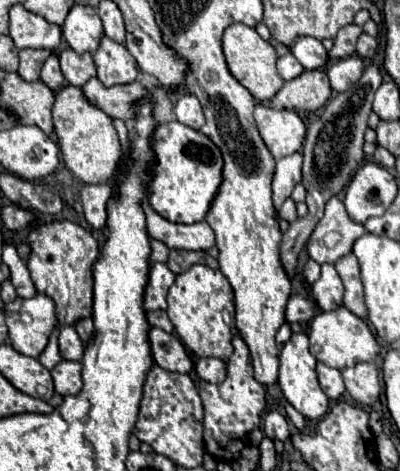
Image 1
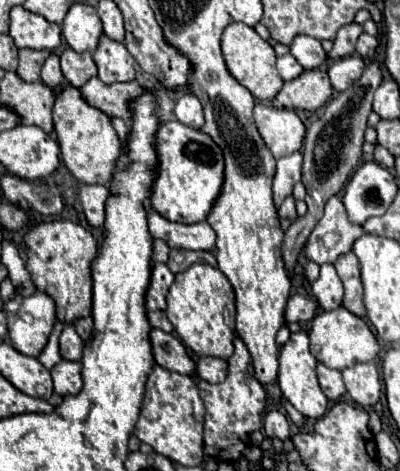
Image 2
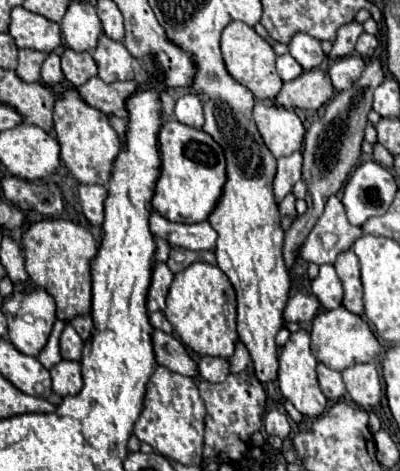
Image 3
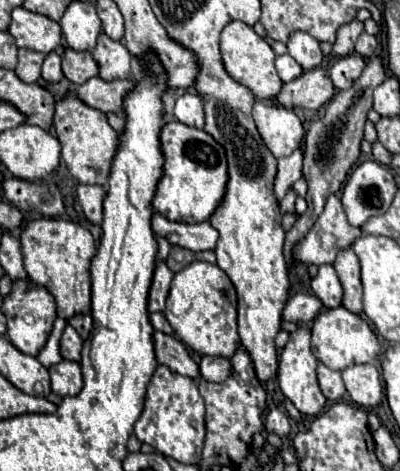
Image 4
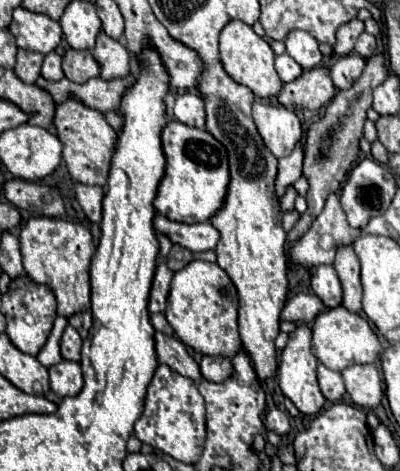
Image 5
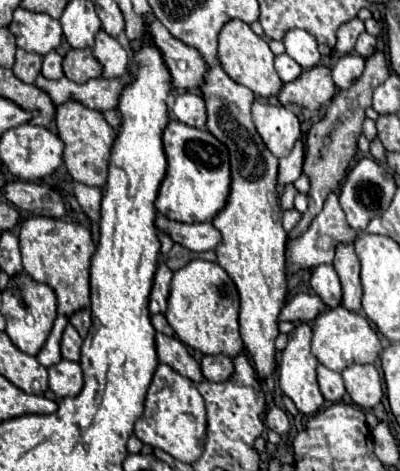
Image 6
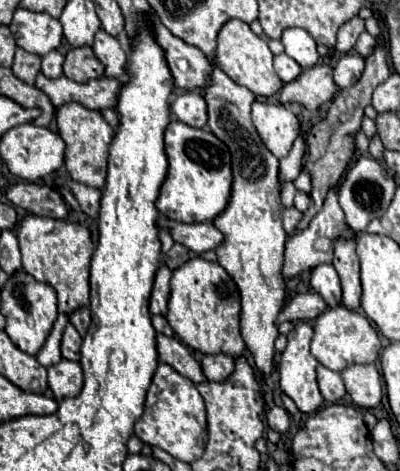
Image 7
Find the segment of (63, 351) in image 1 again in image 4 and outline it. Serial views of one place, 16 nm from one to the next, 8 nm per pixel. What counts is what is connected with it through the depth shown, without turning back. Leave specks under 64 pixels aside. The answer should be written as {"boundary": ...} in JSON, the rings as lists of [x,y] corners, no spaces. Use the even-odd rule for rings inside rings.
{"boundary":[[[70,324],[64,328],[62,340],[60,340],[60,352],[62,352],[62,358],[66,358],[66,360],[74,360],[74,362],[80,360],[82,338],[78,336],[78,332]]]}

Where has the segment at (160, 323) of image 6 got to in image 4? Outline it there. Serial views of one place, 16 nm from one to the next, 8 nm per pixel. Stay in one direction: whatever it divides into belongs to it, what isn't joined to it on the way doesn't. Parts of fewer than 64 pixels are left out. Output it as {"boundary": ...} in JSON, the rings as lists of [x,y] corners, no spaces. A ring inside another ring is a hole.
{"boundary":[[[162,312],[150,314],[150,322],[152,322],[152,326],[154,326],[156,330],[160,330],[160,332],[164,332],[164,334],[174,334],[172,326],[170,326],[168,320],[164,318],[164,314],[162,314]]]}

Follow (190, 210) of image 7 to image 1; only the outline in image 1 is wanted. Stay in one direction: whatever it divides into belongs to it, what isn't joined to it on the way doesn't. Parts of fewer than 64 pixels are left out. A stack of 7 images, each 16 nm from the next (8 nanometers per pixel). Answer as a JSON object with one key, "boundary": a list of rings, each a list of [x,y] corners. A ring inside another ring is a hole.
{"boundary":[[[168,122],[160,124],[154,132],[154,152],[154,178],[148,186],[150,206],[172,222],[194,224],[204,220],[222,184],[224,160],[220,148],[206,134],[180,122]]]}

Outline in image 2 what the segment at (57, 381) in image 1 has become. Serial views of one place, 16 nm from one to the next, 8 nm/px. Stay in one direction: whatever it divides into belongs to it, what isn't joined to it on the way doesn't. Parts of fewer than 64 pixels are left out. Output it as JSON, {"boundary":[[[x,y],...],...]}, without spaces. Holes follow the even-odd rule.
{"boundary":[[[62,360],[58,362],[50,374],[52,374],[52,382],[54,382],[54,392],[60,396],[68,396],[68,394],[78,394],[82,388],[82,376],[80,376],[80,362],[70,362],[70,360]]]}

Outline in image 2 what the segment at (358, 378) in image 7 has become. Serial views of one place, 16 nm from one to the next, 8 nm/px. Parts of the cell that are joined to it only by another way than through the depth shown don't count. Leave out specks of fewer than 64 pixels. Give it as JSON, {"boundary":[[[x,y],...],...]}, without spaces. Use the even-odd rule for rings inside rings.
{"boundary":[[[374,362],[366,364],[354,364],[346,370],[342,370],[344,384],[352,400],[360,406],[374,406],[380,400],[382,386],[380,386],[380,376],[376,370]]]}

